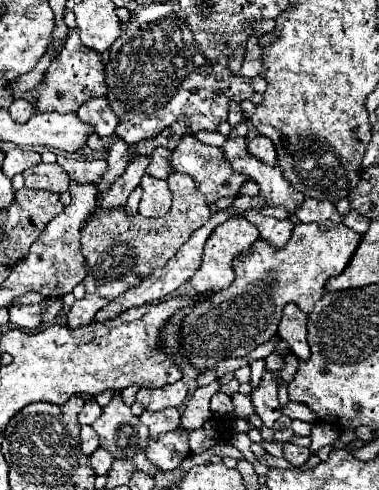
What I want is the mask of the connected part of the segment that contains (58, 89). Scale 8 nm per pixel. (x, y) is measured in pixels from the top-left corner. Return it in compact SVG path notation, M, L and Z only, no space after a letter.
M78 27L68 31L68 41L58 55L58 59L52 61L50 69L46 71L46 77L42 81L42 87L38 91L38 101L36 109L46 113L46 111L56 111L56 113L76 113L82 103L86 103L92 97L106 97L106 73L104 73L104 63L100 53L94 53L94 49L82 45Z

